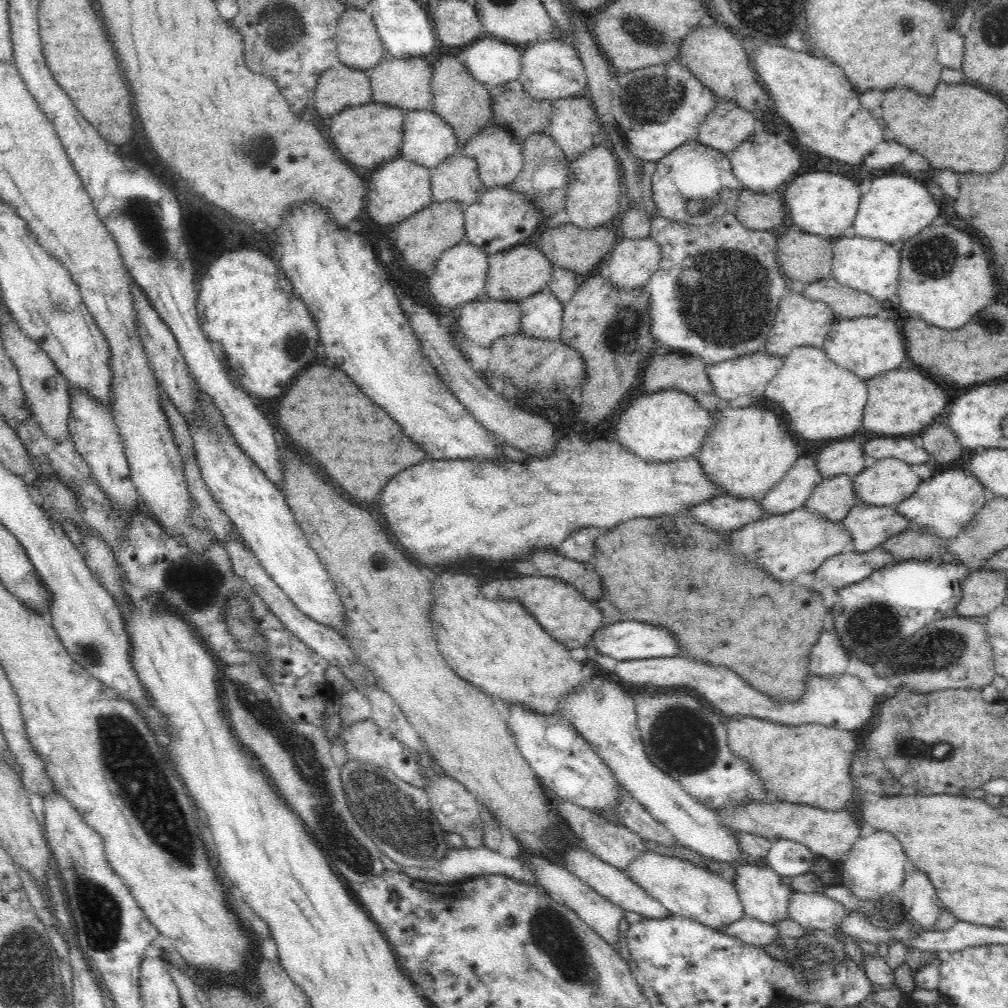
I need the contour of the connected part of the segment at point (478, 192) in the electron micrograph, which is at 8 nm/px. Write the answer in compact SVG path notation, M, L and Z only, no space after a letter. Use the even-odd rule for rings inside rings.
M461 152L429 169L433 202L455 200L467 207L480 200L485 188L477 170L476 161Z

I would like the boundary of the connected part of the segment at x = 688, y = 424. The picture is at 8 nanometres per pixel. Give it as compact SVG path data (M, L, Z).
M680 390L644 392L618 416L613 436L620 444L630 448L638 458L648 462L670 462L678 458L696 456L703 446L713 419L710 411L702 408L697 400Z

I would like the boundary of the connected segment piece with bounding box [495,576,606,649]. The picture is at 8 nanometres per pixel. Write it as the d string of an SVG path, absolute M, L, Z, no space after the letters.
M520 576L500 580L498 596L495 598L510 598L517 600L538 621L538 624L560 644L566 648L584 647L591 640L591 634L604 626L601 610L588 600L571 584L558 578L544 576Z

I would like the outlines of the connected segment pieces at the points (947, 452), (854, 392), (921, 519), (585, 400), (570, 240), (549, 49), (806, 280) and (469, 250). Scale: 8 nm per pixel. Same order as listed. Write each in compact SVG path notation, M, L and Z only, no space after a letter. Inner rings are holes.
M942 420L922 429L918 435L922 436L922 449L931 456L930 462L936 465L952 462L965 452L960 440Z
M798 346L784 357L777 376L764 384L759 393L790 418L794 432L806 440L838 440L862 430L867 403L866 379L828 360L822 348Z
M950 469L933 474L930 480L922 481L906 500L899 502L894 507L896 512L911 520L912 527L925 528L940 538L951 539L962 532L964 526L984 506L984 503L988 502L990 497L991 495L980 484L980 481L976 480L969 471L966 471L966 469Z
M599 271L579 284L571 300L564 305L559 338L564 344L577 350L584 361L585 381L576 395L581 401L578 405L577 418L580 418L580 422L584 422L584 425L596 426L614 414L620 400L630 392L632 384L640 378L643 368L652 356L652 346L656 346L656 341L650 334L652 328L650 296L643 288L644 286L616 288Z
M564 223L558 227L542 228L537 247L544 256L548 257L554 267L567 268L576 274L584 274L592 270L598 262L602 262L616 243L616 234L610 225L598 228L578 228L572 223Z
M554 38L548 41L536 41L522 46L522 51L522 66L517 80L532 98L552 102L586 93L586 73L577 50L569 41Z
M792 227L778 238L776 258L785 277L807 285L831 276L833 243Z
M462 240L444 251L435 264L436 272L429 277L428 281L430 295L432 294L436 305L456 310L459 304L473 302L483 294L489 265L487 256L488 254L481 248L467 240Z

